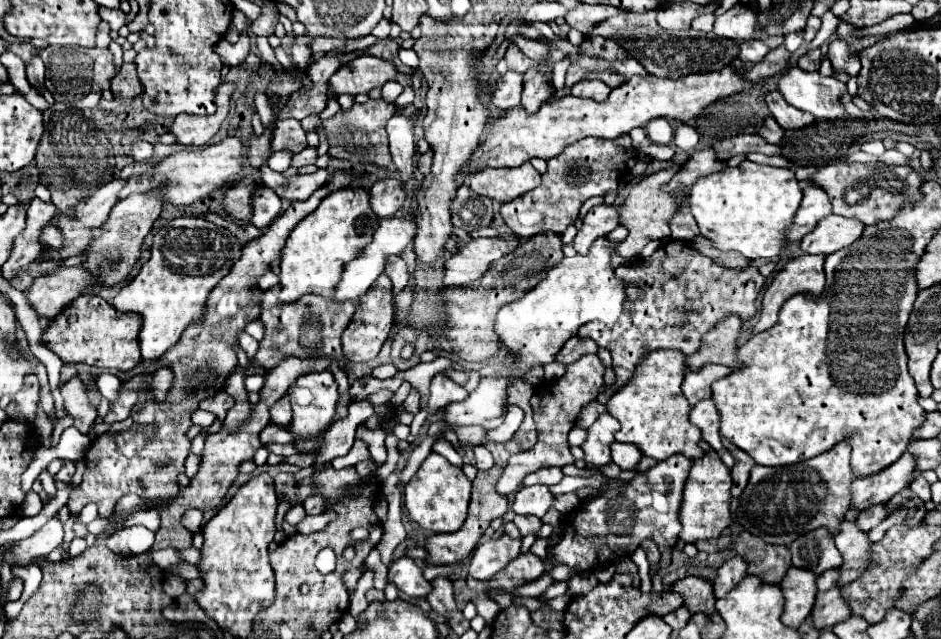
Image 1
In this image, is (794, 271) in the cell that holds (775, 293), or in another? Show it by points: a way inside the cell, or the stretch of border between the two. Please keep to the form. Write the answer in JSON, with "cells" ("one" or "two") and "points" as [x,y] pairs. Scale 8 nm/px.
{"cells":"one","points":[[784,283]]}

